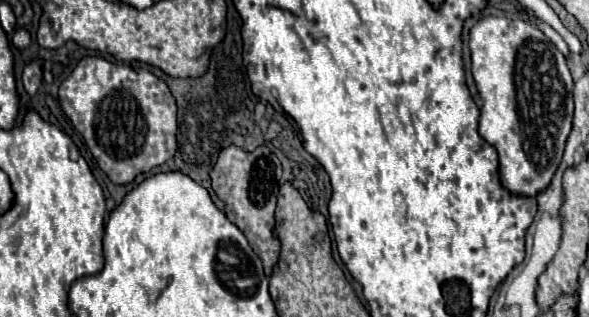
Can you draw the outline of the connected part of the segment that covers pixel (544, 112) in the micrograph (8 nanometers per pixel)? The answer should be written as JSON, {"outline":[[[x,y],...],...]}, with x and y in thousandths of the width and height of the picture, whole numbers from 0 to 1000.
{"outline":[[[827,50],[796,101],[800,233],[820,315],[813,423],[847,486],[851,580],[871,618],[922,612],[973,404],[973,252],[959,177],[891,63]]]}

